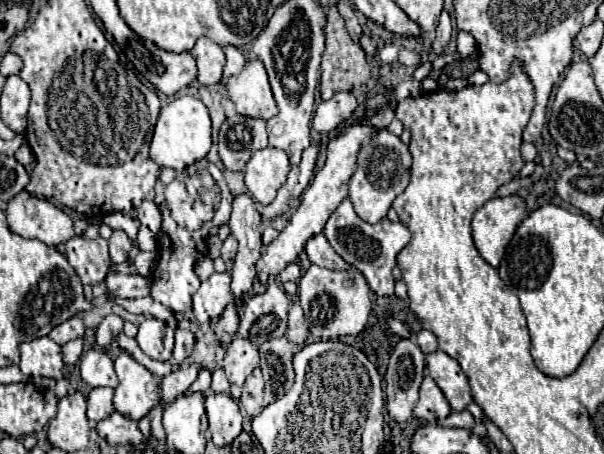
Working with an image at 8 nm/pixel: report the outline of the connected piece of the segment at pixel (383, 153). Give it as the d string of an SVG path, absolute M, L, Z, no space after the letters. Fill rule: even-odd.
M388 129L376 131L370 137L370 143L360 147L358 165L356 165L354 175L350 177L348 197L350 197L358 217L368 223L378 223L382 217L386 217L388 209L392 207L392 201L410 183L410 167L412 167L412 155L408 151L408 145L402 143L400 137L396 137Z

